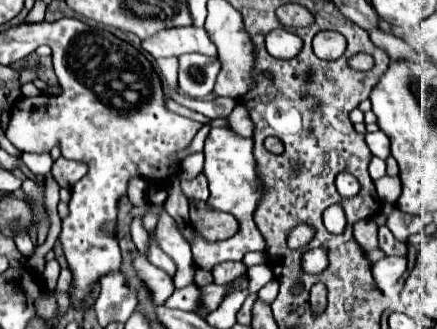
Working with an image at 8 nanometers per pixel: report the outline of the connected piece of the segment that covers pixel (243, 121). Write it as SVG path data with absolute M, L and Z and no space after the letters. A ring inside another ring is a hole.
M240 102L236 104L236 108L234 108L232 114L228 116L228 126L230 126L236 134L240 134L240 136L244 136L244 138L250 138L250 136L252 136L254 126L252 126L248 108L246 108L244 104L240 104Z

